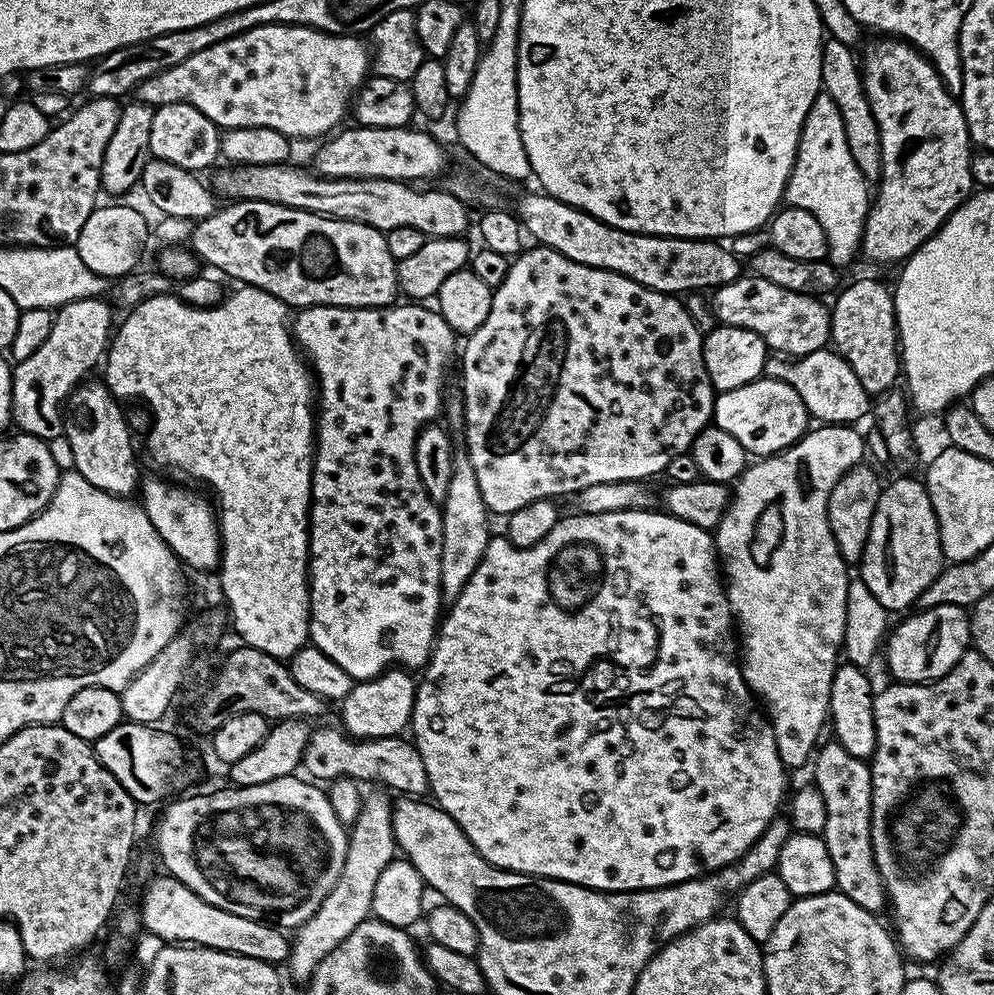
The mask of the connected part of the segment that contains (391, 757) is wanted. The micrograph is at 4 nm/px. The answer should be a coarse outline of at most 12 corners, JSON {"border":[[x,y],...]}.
{"border":[[343,727],[308,737],[313,781],[373,780],[404,798],[428,792],[403,735],[358,740]]}

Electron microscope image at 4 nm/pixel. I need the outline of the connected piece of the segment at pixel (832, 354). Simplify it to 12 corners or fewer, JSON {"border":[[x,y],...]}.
{"border":[[827,348],[763,377],[797,390],[822,424],[854,424],[872,408],[854,370]]}

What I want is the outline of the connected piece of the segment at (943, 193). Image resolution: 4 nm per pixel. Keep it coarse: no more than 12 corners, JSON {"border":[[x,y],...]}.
{"border":[[899,38],[862,56],[882,142],[863,259],[899,265],[974,191],[959,99]]}

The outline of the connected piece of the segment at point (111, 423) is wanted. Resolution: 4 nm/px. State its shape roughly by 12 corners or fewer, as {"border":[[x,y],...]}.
{"border":[[107,384],[66,404],[72,468],[131,497],[141,483],[132,432]]}

